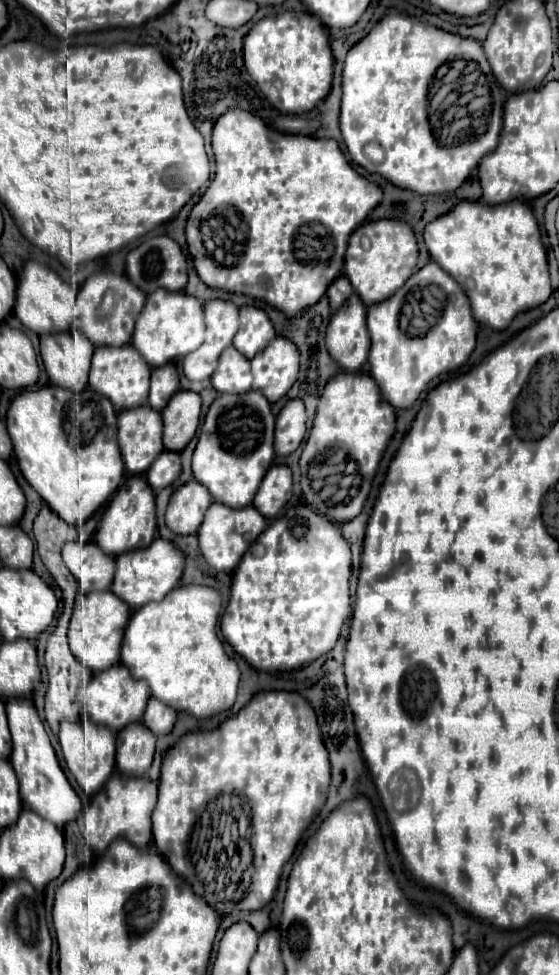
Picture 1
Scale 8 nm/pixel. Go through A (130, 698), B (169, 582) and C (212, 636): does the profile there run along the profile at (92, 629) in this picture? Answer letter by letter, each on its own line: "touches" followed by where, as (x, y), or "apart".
A: touches (108, 667)
B: touches (122, 599)
C: touches (123, 636)

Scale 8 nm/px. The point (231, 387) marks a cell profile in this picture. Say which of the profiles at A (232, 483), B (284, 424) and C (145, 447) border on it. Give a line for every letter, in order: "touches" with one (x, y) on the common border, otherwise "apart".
A: touches (235, 393)
B: apart
C: apart

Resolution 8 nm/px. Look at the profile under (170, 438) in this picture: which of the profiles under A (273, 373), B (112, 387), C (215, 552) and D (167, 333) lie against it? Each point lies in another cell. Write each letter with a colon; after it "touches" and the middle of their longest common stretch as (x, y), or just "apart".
A: apart
B: apart
C: apart
D: apart

